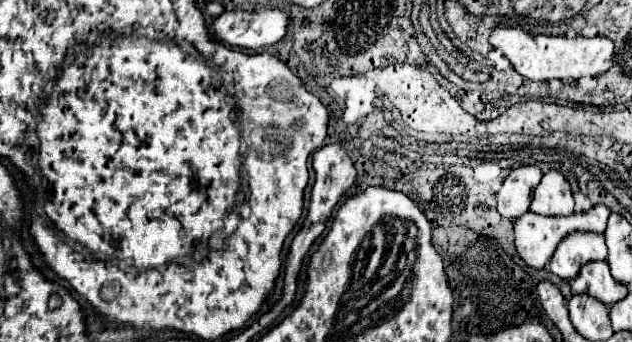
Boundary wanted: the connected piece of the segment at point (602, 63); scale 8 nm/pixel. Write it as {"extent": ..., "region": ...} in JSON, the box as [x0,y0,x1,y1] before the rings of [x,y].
{"extent":[490,25,614,81],"region":[[[498,25],[490,35],[490,45],[500,51],[510,65],[530,81],[576,81],[580,77],[598,77],[612,67],[614,43],[606,37],[550,37],[550,35],[528,35],[522,29]]]}

